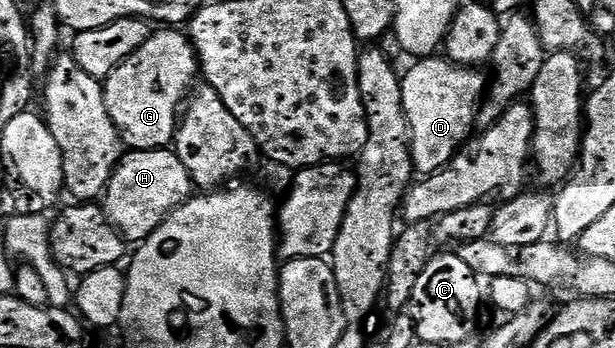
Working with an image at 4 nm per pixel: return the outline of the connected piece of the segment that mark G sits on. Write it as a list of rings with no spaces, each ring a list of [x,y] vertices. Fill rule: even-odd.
[[[170,26],[161,30],[151,31],[148,42],[112,70],[102,90],[108,114],[122,135],[123,145],[136,152],[173,145],[180,109],[200,76],[198,55],[189,35]]]

